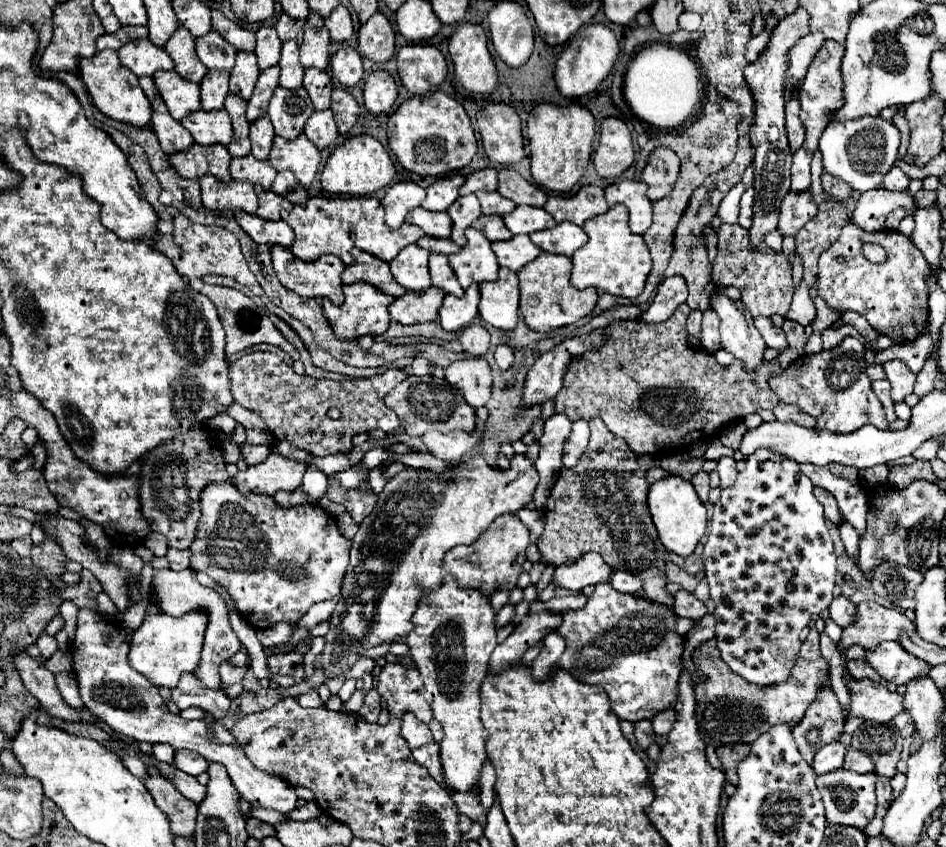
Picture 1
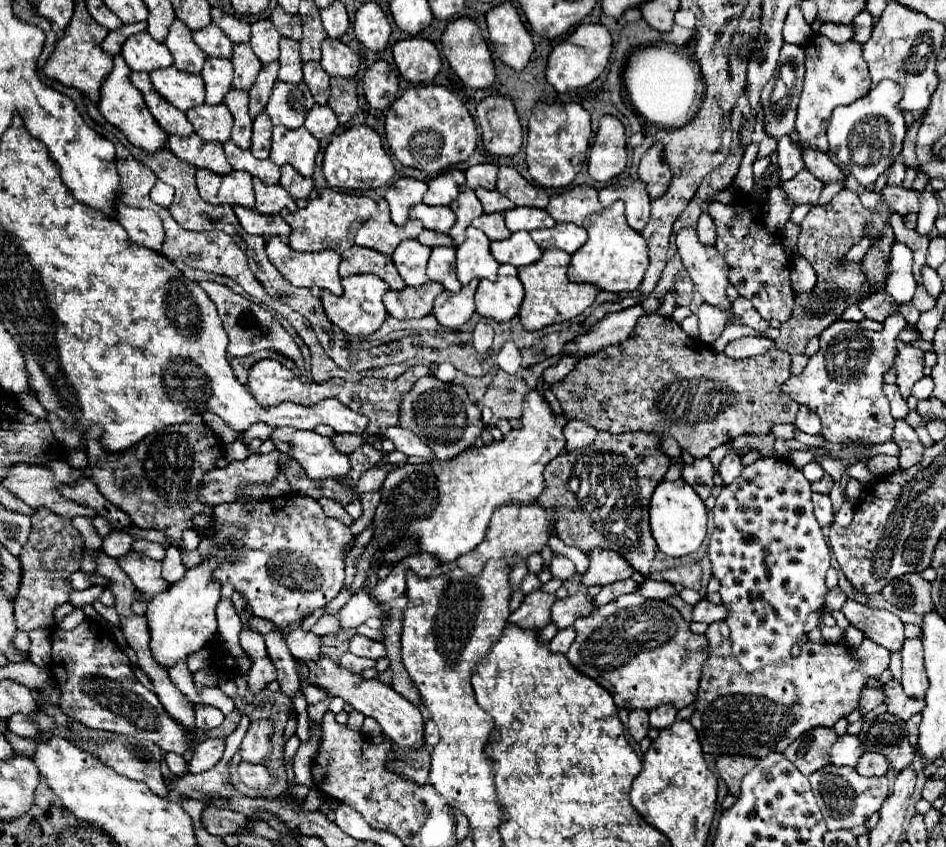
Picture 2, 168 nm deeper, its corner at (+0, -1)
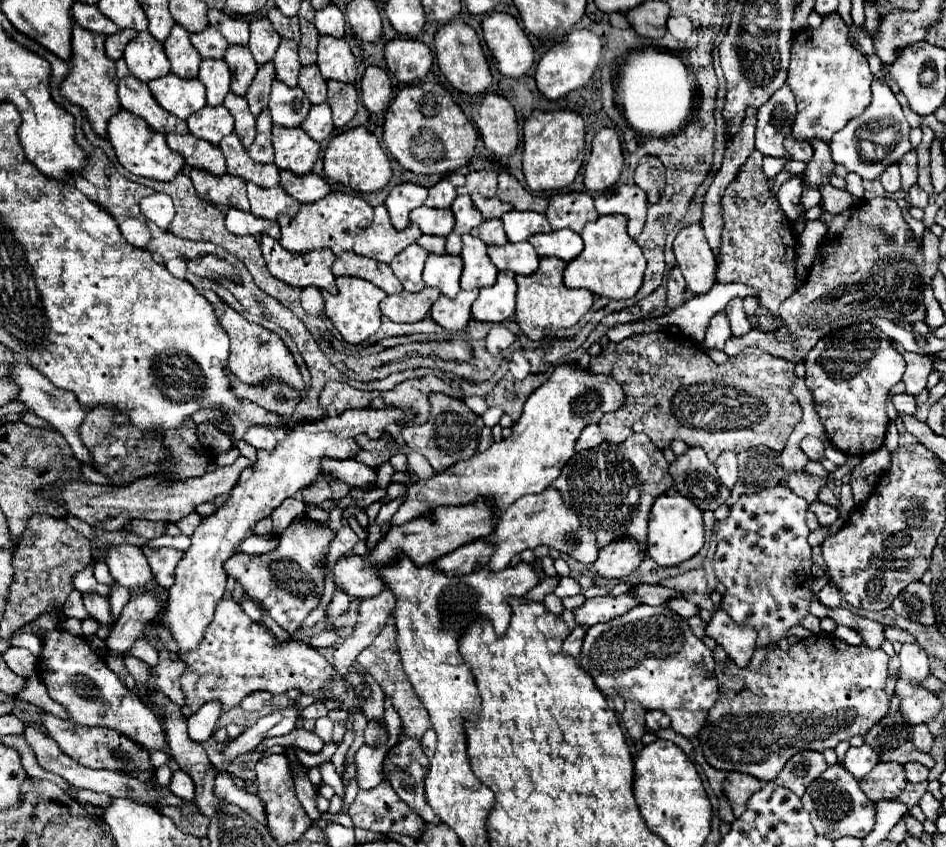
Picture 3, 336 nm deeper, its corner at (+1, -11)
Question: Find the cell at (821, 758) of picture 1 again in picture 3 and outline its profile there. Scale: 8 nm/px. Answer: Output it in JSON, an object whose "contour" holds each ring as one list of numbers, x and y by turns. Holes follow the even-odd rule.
{"contour":[[862,745,862,747,850,747,840,765,856,779,862,779,866,773,874,769,876,763,878,763,876,753,868,745]]}

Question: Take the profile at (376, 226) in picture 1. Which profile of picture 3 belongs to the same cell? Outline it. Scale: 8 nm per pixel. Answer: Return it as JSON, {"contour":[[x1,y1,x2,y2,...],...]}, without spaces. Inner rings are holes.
{"contour":[[378,205,374,209,374,221,354,239,354,251,358,255,390,263,400,251,416,243,420,235,418,225,408,225,406,229,396,231,390,223,386,207]]}

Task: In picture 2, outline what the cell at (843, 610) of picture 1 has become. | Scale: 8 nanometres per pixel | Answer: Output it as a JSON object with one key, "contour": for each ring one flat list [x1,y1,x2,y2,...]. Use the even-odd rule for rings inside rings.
{"contour":[[841,587,829,589,827,595,825,595,825,605,827,605,829,609,841,609,845,601,847,601,847,595,841,591]]}

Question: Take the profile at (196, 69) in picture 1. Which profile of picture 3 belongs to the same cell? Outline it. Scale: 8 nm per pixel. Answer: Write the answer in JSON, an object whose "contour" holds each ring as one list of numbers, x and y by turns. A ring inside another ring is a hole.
{"contour":[[174,25,168,39,164,41,164,51,172,63,172,73,182,79,196,79,202,57,190,43,190,33,182,25]]}

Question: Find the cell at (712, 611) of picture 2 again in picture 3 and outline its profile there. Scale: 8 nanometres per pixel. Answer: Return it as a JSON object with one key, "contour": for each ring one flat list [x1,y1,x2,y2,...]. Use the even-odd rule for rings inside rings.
{"contour":[[716,609,712,619,706,623,706,635,720,643,730,659,740,667,744,667,754,653,756,631,736,625,722,609]]}

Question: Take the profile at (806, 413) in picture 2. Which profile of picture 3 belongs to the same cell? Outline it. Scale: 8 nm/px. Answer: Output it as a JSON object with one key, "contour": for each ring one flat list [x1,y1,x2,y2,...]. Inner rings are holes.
{"contour":[[804,437,800,441,800,449,808,455,808,459,822,459,824,457,824,441,816,439,816,437]]}

